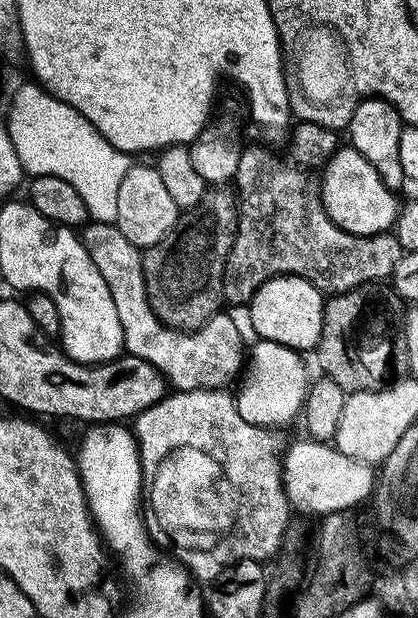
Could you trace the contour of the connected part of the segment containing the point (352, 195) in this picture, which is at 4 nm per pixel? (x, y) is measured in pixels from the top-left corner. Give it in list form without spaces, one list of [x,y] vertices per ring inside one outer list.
[[[341,148],[327,162],[328,167],[324,174],[322,170],[320,195],[324,198],[324,207],[330,220],[334,220],[338,228],[363,238],[389,233],[400,216],[402,202],[401,199],[396,199],[399,197],[393,191],[382,184],[382,176],[374,172],[370,160],[366,160],[366,156],[356,150]]]

